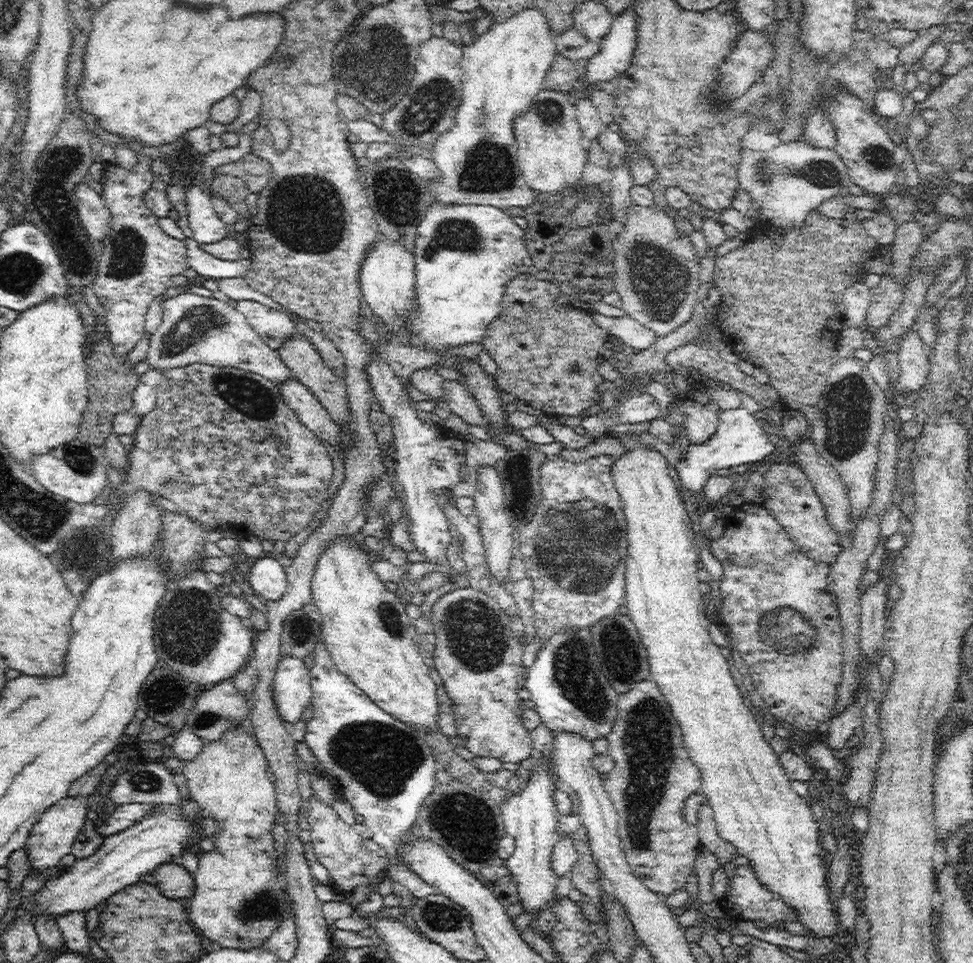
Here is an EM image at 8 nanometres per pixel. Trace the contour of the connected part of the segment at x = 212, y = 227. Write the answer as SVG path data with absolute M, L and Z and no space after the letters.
M211 177L202 178L185 190L190 233L194 240L206 244L218 242L229 234L229 225L222 221L213 207L211 181Z

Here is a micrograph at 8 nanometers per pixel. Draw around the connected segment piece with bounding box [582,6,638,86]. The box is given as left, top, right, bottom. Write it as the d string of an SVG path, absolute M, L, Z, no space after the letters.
M636 6L613 16L610 33L600 40L601 50L588 59L583 80L605 86L612 78L624 74L636 50L637 19Z

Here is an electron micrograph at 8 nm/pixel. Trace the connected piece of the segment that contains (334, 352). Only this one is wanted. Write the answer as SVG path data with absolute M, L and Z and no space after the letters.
M306 321L294 324L298 333L310 339L310 343L316 347L326 365L341 379L344 379L344 374L346 374L346 371L344 371L344 357L335 344L323 332L314 331Z

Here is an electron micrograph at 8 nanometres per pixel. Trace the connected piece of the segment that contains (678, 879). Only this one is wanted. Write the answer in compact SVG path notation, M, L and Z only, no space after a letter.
M656 681L636 682L626 694L620 695L617 705L614 728L606 737L607 753L614 759L614 768L604 776L603 786L617 810L617 834L633 875L652 892L668 897L676 890L684 889L703 849L697 827L688 823L682 813L686 798L701 789L701 772L684 746L678 721Z

